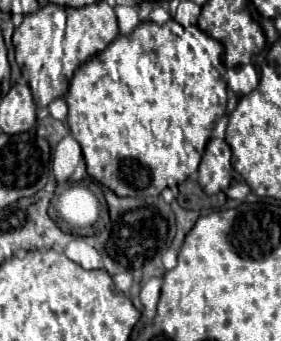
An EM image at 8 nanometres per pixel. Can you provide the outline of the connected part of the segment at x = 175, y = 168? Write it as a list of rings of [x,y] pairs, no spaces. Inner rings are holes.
[[[174,19],[166,21],[164,25],[156,25],[152,21],[144,21],[140,23],[134,33],[130,37],[118,37],[114,39],[102,53],[94,55],[90,61],[82,63],[72,81],[70,81],[70,91],[66,95],[66,103],[68,103],[68,127],[70,131],[74,129],[74,139],[80,143],[82,147],[82,155],[88,167],[88,173],[100,181],[102,185],[106,185],[108,189],[112,189],[114,193],[118,193],[120,197],[140,197],[142,193],[150,193],[152,195],[160,195],[162,189],[168,185],[168,179],[176,179],[178,183],[188,179],[200,165],[202,153],[206,149],[206,143],[212,135],[212,129],[216,125],[216,121],[226,113],[226,81],[224,81],[224,47],[220,41],[212,39],[210,35],[206,35],[197,25],[183,27],[180,23],[176,23]]]

